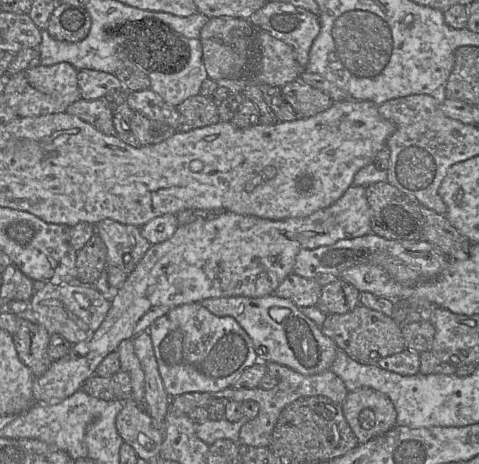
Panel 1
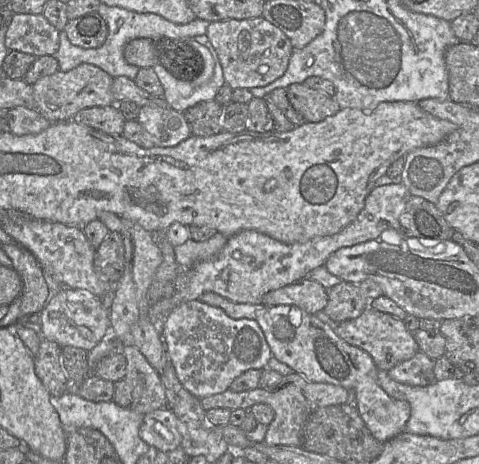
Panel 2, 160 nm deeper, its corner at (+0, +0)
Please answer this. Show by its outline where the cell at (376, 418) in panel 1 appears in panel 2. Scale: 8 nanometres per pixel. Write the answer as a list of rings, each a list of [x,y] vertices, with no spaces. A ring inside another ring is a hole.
[[[213,292],[203,293],[199,300],[222,309],[234,319],[255,320],[265,335],[272,356],[306,379],[353,388],[356,392],[355,407],[369,431],[379,441],[385,443],[405,431],[410,417],[409,404],[389,396],[379,385],[379,369],[367,352],[341,339],[315,315],[293,305],[236,303]]]

